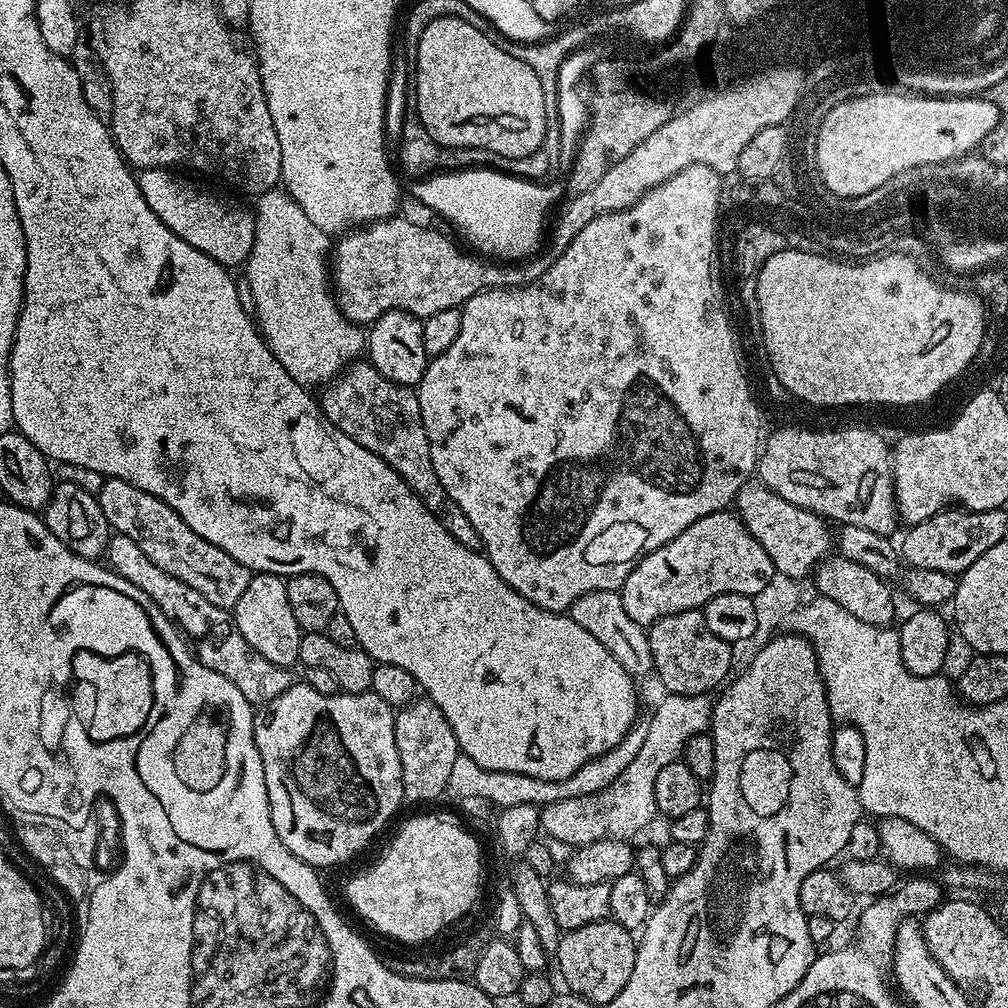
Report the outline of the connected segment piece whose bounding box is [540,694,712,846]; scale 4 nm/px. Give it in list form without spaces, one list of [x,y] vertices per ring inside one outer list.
[[[664,694],[657,702],[652,717],[646,721],[646,738],[635,749],[632,761],[597,792],[585,796],[564,796],[543,805],[540,828],[543,835],[553,836],[560,844],[579,846],[598,842],[609,836],[615,840],[631,841],[658,813],[654,802],[654,782],[670,762],[681,759],[684,744],[691,736],[707,733],[710,728],[712,704],[707,695],[695,697]]]

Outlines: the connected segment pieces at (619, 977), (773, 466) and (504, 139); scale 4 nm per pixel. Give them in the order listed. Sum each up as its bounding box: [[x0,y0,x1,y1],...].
[[558,918,637,1006],[758,428,898,537],[414,16,546,160]]

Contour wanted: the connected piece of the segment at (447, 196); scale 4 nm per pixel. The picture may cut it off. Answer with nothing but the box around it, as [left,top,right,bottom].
[411,169,566,262]

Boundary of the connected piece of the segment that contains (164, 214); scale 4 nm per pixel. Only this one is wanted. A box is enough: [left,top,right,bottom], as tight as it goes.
[139,168,255,270]

